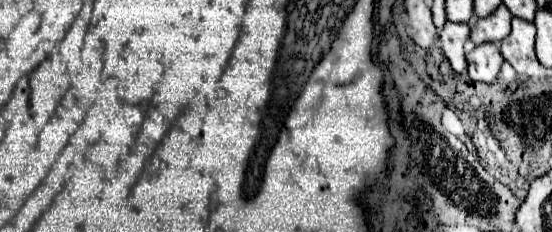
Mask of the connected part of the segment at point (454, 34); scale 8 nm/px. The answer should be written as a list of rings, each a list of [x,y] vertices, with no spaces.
[[[447,21],[443,31],[439,31],[439,43],[445,57],[449,59],[451,67],[457,73],[467,73],[467,59],[463,45],[469,39],[471,29],[467,23],[451,23]]]

